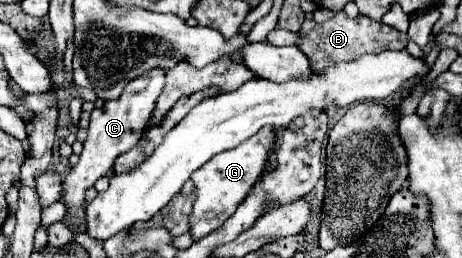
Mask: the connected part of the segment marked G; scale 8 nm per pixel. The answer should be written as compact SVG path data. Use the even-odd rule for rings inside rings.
M263 127L257 135L243 141L235 149L215 155L213 159L209 159L209 163L205 163L205 167L197 169L191 175L191 181L193 181L195 193L197 193L193 211L189 215L189 227L191 227L189 233L191 233L193 241L199 241L201 237L205 237L211 231L215 231L217 227L221 227L237 211L239 203L243 203L247 193L255 187L255 183L265 173L269 155L275 147L275 139L277 139L277 129Z

